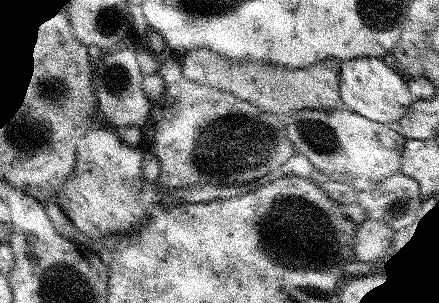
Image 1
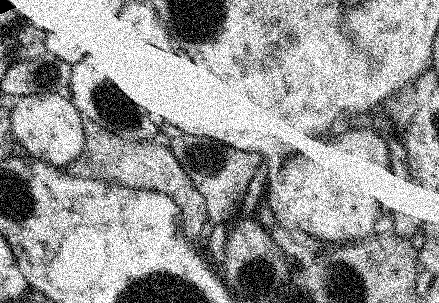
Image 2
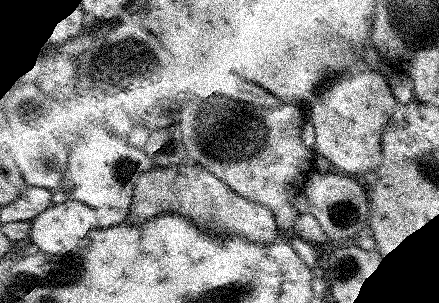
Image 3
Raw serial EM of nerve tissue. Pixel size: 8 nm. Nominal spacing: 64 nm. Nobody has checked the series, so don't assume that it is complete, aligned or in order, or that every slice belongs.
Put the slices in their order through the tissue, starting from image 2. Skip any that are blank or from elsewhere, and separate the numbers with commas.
2, 1, 3

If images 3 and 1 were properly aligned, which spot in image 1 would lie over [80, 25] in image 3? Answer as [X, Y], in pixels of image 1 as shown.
[339, 286]

